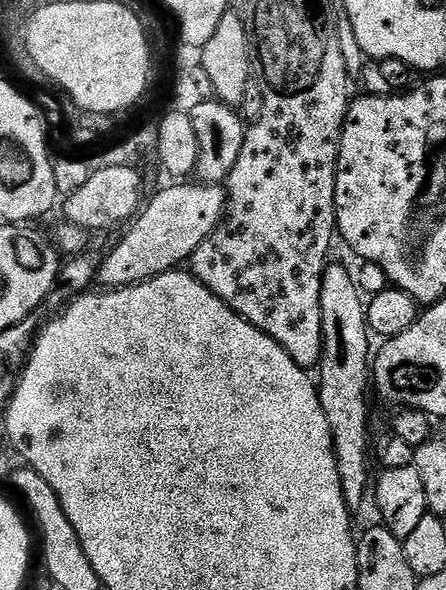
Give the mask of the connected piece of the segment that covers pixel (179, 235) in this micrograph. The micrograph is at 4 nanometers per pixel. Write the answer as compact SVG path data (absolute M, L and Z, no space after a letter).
M167 184L164 190L146 199L133 221L122 231L123 239L106 255L101 264L98 285L107 290L136 286L170 270L182 267L191 253L219 227L227 204L224 187L219 184Z

